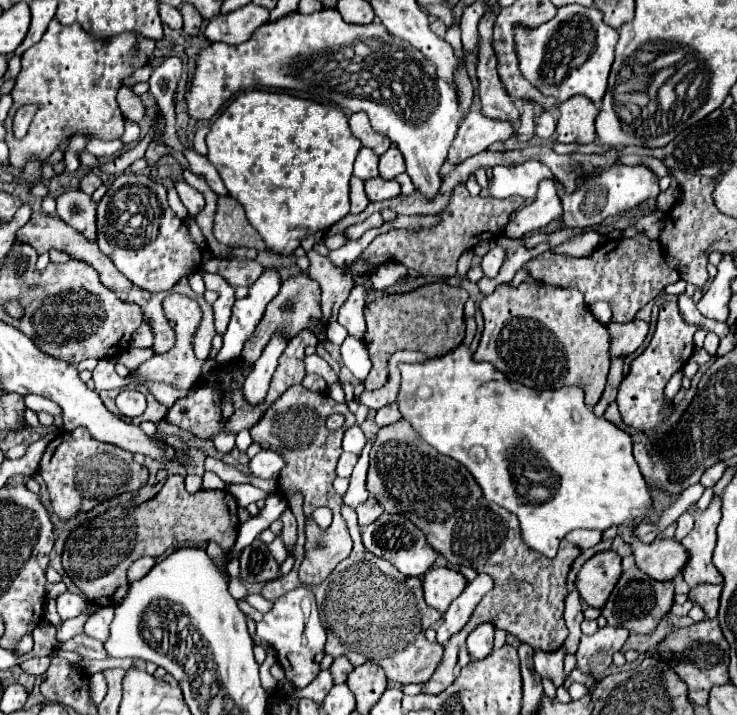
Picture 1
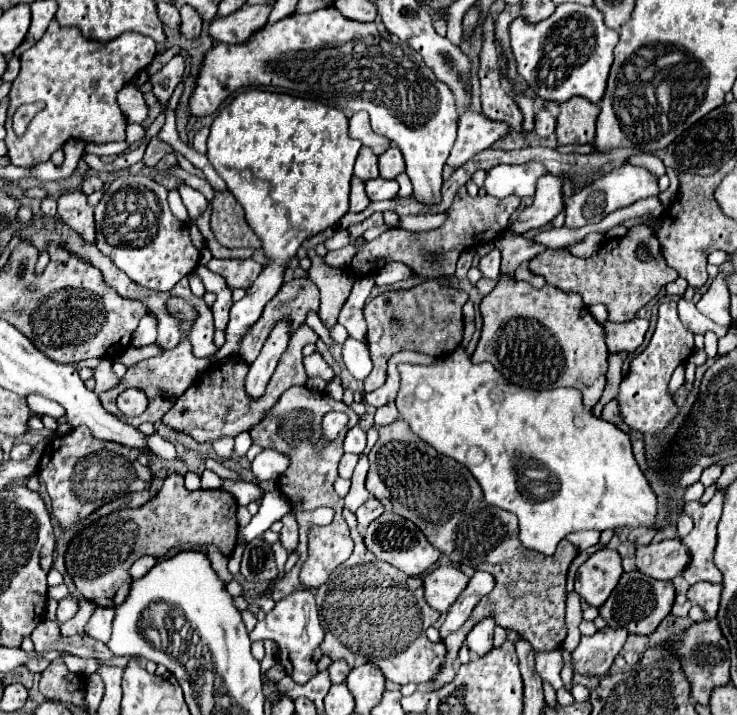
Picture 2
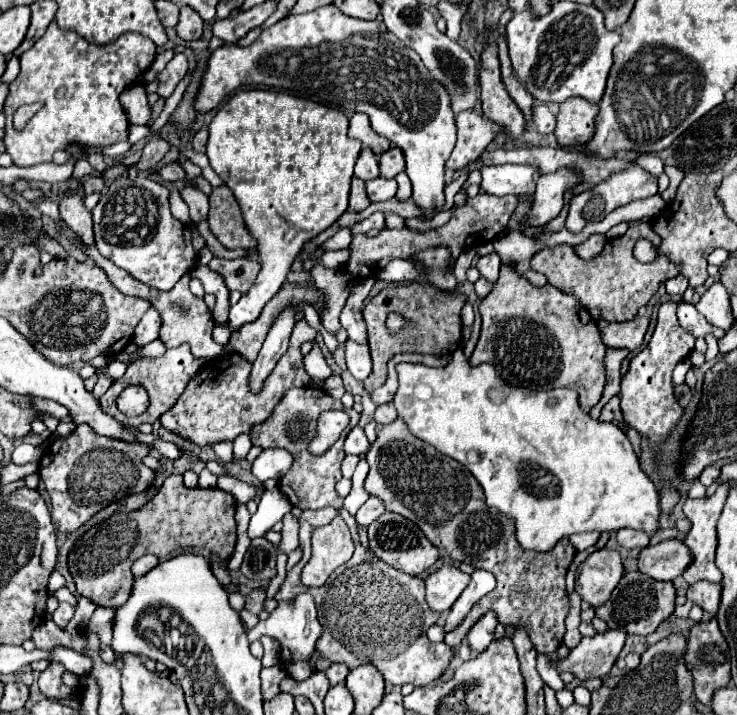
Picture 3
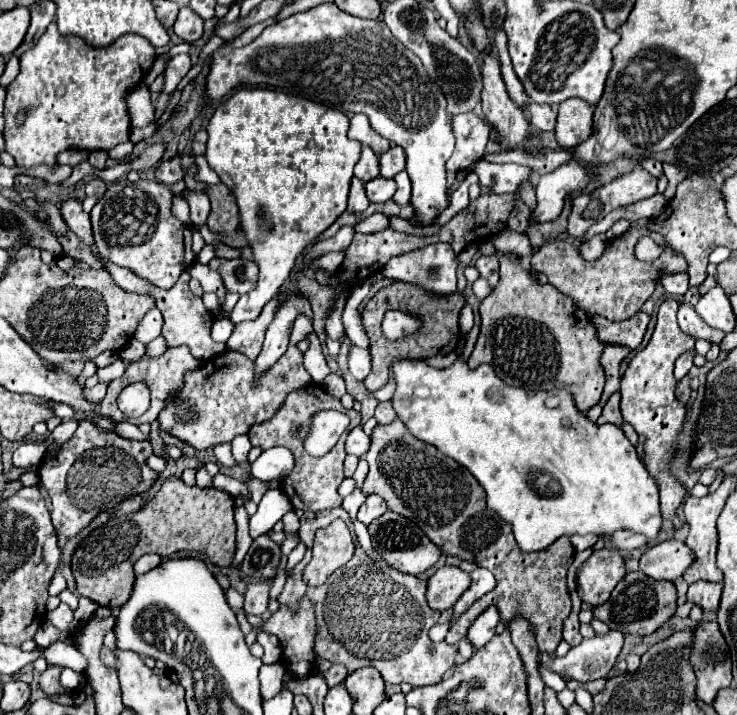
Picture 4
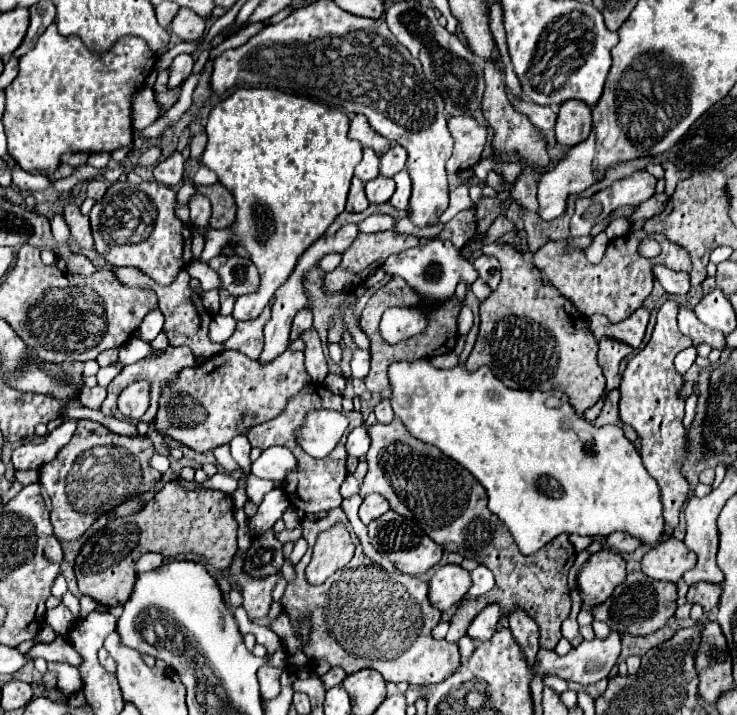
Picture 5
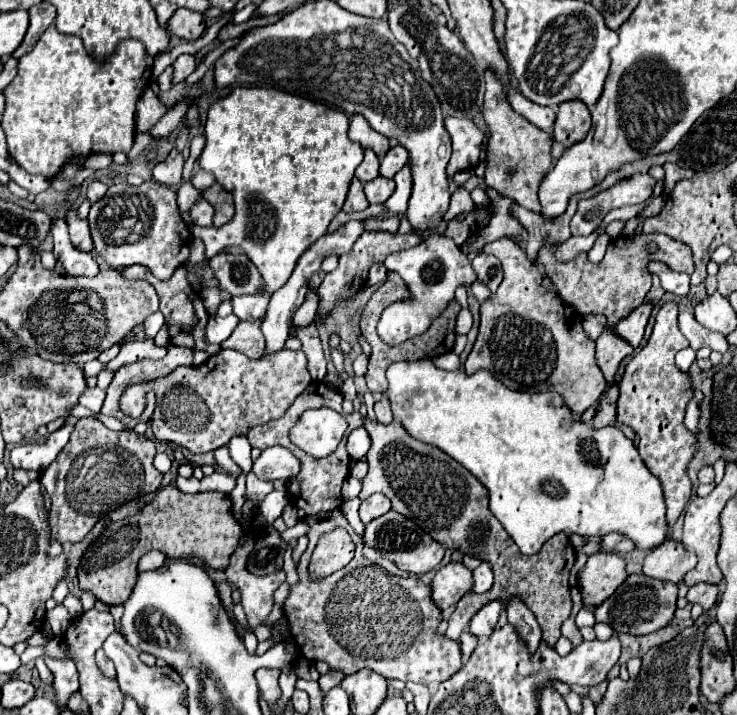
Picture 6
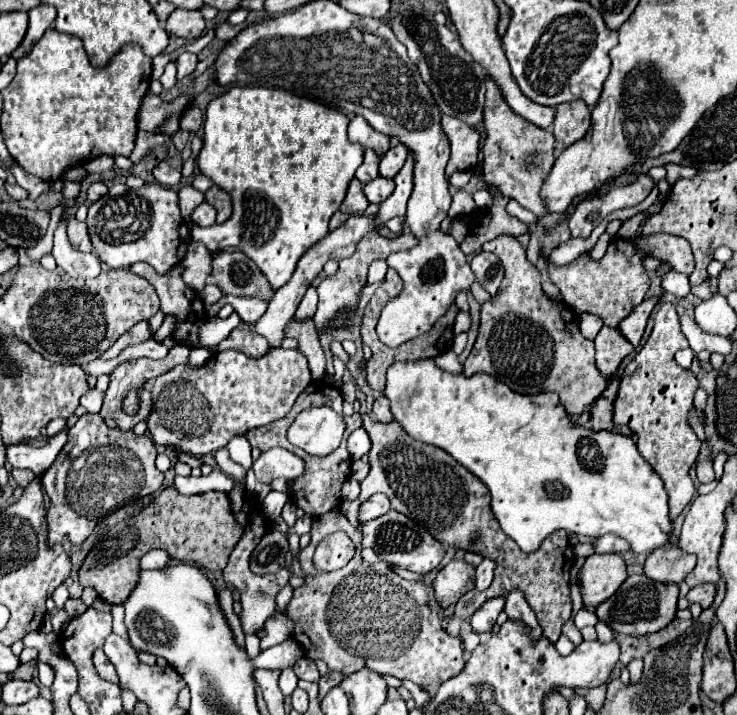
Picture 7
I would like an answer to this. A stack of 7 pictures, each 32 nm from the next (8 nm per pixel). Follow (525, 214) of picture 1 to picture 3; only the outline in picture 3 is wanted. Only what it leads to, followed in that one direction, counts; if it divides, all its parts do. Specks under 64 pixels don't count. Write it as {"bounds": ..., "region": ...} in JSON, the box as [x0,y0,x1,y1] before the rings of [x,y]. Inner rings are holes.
{"bounds":[524,168,580,228],"region":[[[568,168],[554,174],[542,174],[536,182],[534,204],[524,216],[524,228],[540,228],[556,218],[564,208],[564,190],[574,188],[578,182],[580,176]]]}

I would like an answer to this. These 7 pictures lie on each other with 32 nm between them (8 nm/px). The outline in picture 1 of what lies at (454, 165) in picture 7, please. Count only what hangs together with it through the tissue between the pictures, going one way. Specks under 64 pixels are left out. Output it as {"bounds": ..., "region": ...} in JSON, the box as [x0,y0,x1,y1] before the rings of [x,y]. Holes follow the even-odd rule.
{"bounds":[448,110,514,164],"region":[[[470,110],[458,128],[456,140],[448,152],[448,160],[452,164],[460,164],[466,158],[486,150],[490,144],[498,140],[500,142],[508,140],[512,134],[514,134],[512,122],[492,120],[480,112]]]}

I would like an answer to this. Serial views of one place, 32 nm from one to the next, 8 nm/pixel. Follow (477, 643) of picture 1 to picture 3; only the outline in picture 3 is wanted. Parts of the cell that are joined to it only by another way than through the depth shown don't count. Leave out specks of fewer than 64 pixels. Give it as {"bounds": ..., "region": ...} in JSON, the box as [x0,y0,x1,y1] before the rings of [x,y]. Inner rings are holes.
{"bounds":[466,612,498,654],"region":[[[488,612],[486,616],[482,616],[474,626],[472,630],[468,632],[466,640],[472,648],[474,654],[480,654],[488,648],[488,644],[494,640],[494,628],[498,626],[498,620],[494,616],[494,612]]]}

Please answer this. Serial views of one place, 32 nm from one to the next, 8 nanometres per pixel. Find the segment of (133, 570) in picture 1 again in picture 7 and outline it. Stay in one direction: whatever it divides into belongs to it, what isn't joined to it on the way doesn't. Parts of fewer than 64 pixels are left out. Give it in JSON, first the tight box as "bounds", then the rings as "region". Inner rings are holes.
{"bounds":[140,550,170,570],"region":[[[150,550],[142,560],[140,560],[140,568],[142,570],[160,570],[164,566],[168,566],[170,556],[164,550]]]}

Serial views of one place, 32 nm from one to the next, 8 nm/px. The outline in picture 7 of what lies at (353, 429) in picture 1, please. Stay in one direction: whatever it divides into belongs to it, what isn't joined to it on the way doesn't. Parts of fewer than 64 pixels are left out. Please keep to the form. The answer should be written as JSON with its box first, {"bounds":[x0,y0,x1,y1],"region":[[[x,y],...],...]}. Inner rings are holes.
{"bounds":[348,428,370,460],"region":[[[364,428],[354,430],[354,432],[348,436],[348,452],[350,452],[350,456],[352,456],[354,460],[358,460],[358,458],[366,456],[368,450],[370,450],[370,438],[368,438],[366,430],[364,430]]]}

